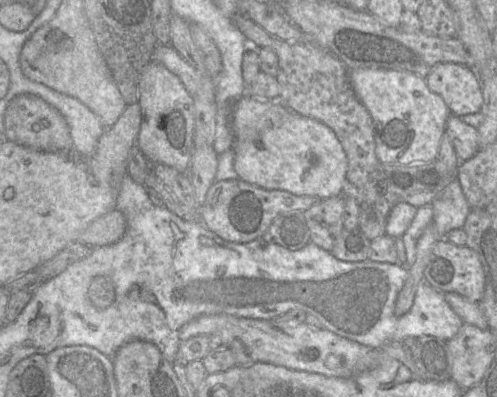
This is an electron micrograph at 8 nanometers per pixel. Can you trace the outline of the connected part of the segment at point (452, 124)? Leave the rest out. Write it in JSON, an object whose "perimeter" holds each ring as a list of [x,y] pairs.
{"perimeter":[[[449,115],[445,132],[460,161],[471,159],[480,149],[478,129],[466,124],[457,115]]]}

